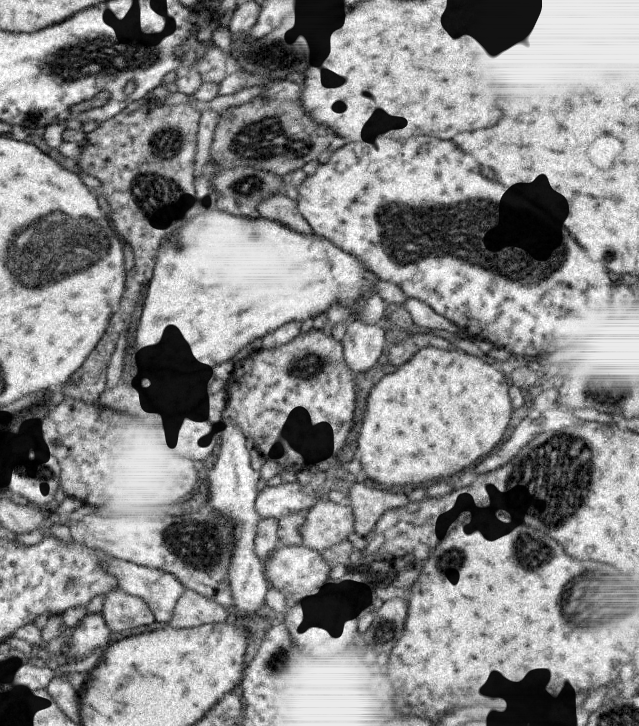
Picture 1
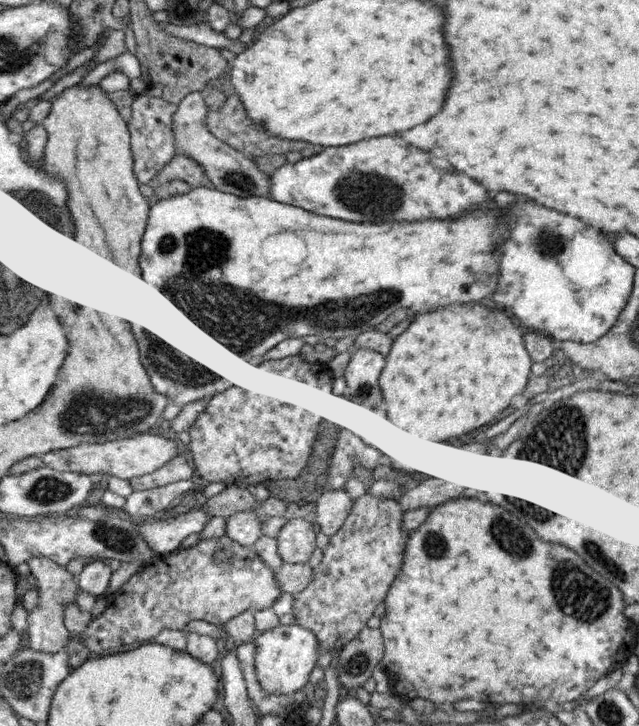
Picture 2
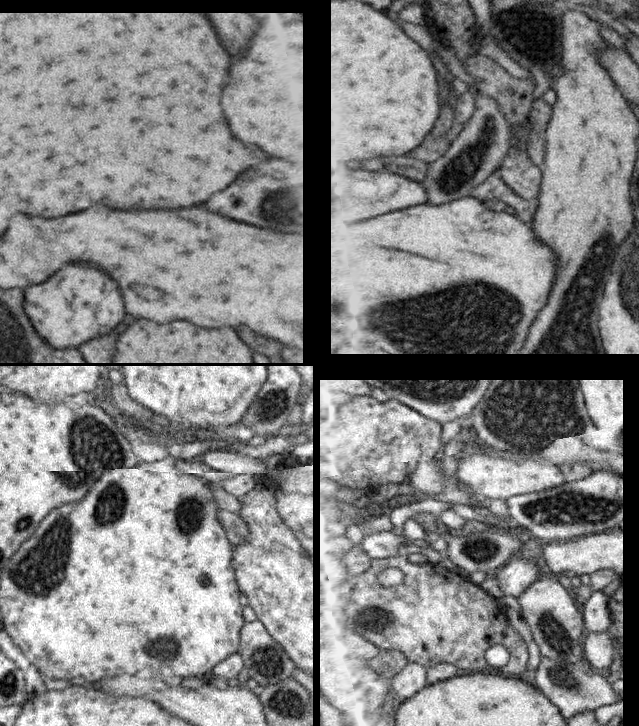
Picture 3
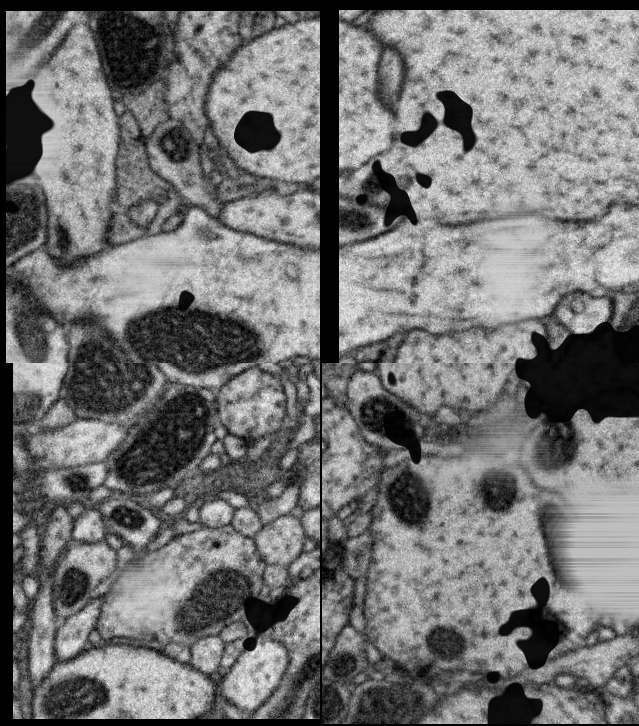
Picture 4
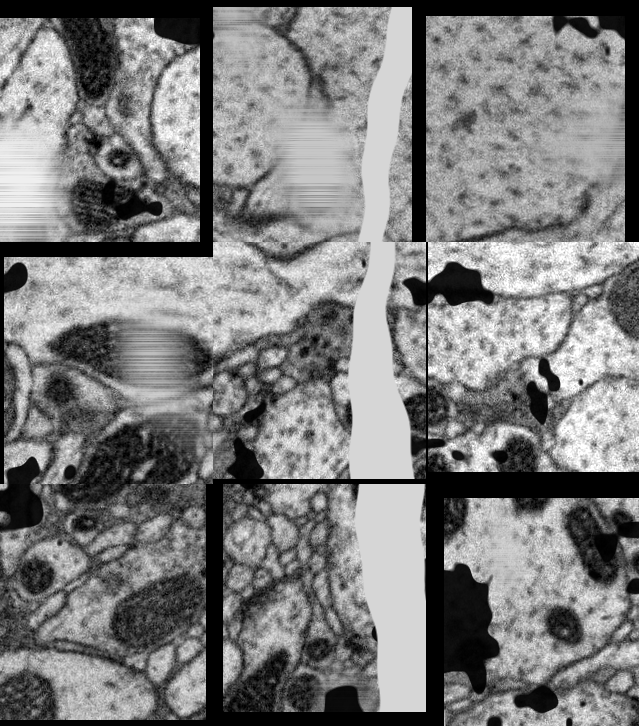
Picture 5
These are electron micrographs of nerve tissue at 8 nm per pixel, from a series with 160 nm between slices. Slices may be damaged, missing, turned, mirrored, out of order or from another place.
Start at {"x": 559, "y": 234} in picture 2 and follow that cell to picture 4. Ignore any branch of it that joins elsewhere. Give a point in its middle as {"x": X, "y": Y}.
{"x": 582, "y": 316}

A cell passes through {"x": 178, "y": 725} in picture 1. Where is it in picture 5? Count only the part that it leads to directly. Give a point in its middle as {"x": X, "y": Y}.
{"x": 26, "y": 703}

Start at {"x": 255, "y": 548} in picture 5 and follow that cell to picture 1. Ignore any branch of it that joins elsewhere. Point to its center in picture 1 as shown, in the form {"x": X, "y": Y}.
{"x": 325, "y": 523}

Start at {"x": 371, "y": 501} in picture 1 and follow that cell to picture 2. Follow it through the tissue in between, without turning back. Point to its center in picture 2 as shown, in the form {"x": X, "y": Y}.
{"x": 334, "y": 506}

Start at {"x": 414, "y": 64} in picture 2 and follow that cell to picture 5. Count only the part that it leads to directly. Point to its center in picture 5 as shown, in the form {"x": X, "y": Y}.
{"x": 225, "y": 105}

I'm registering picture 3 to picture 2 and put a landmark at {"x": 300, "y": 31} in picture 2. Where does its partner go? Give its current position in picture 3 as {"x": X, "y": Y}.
{"x": 367, "y": 38}

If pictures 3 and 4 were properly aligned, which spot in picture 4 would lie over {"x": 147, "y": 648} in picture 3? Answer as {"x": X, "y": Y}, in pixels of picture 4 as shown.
{"x": 471, "y": 649}

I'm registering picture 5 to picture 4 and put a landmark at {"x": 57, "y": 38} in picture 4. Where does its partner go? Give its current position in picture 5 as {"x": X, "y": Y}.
{"x": 33, "y": 44}

